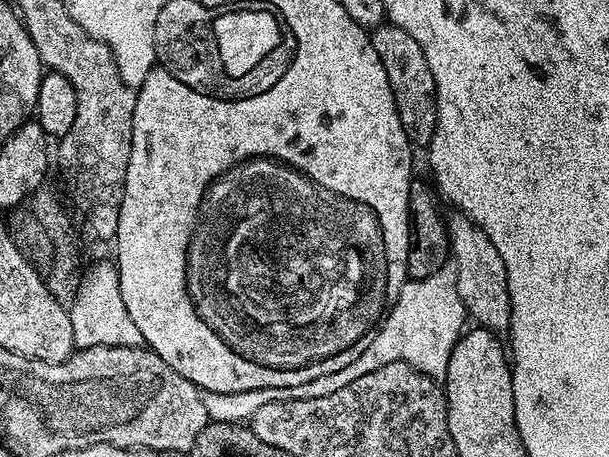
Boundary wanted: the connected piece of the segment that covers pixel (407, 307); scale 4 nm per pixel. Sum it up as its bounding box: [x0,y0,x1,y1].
[291,270,460,399]

